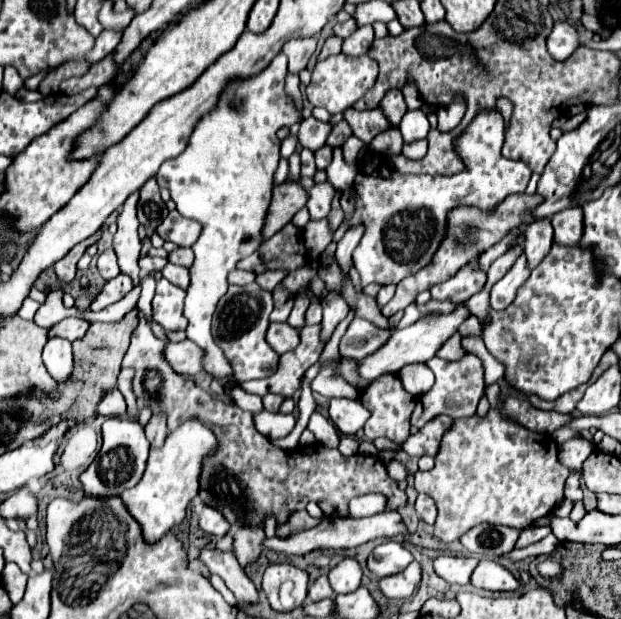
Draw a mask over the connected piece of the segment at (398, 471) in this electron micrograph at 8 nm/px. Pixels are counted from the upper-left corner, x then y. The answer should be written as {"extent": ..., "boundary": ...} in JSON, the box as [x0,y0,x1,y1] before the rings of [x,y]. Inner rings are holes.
{"extent":[388,461,410,481],"boundary":[[[392,461],[392,463],[388,465],[388,473],[390,473],[390,477],[396,479],[396,481],[404,481],[404,479],[410,475],[410,471],[408,471],[402,463],[398,463],[398,461]]]}

